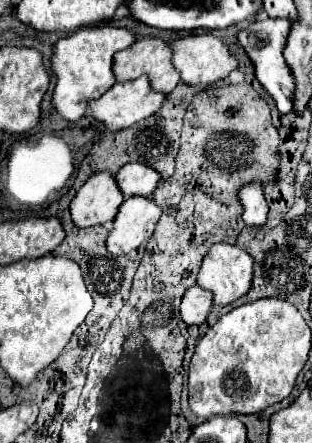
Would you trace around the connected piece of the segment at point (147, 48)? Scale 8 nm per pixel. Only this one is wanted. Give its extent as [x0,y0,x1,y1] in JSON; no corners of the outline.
[112,38,180,92]

